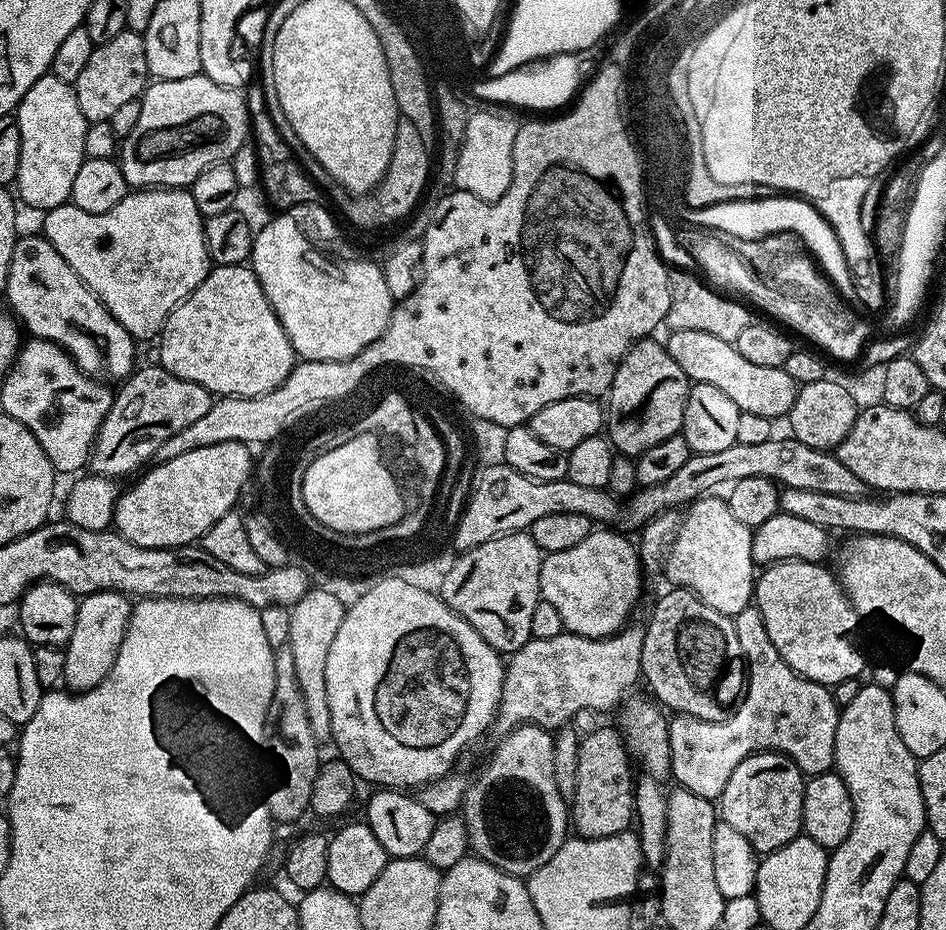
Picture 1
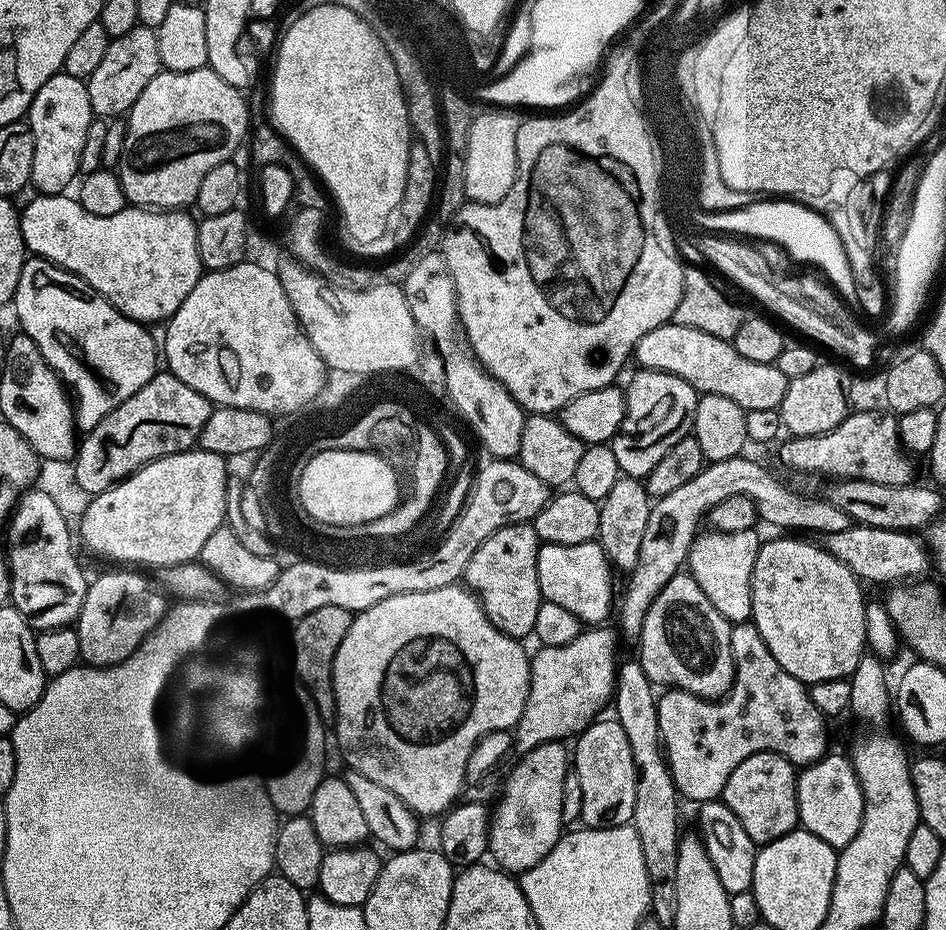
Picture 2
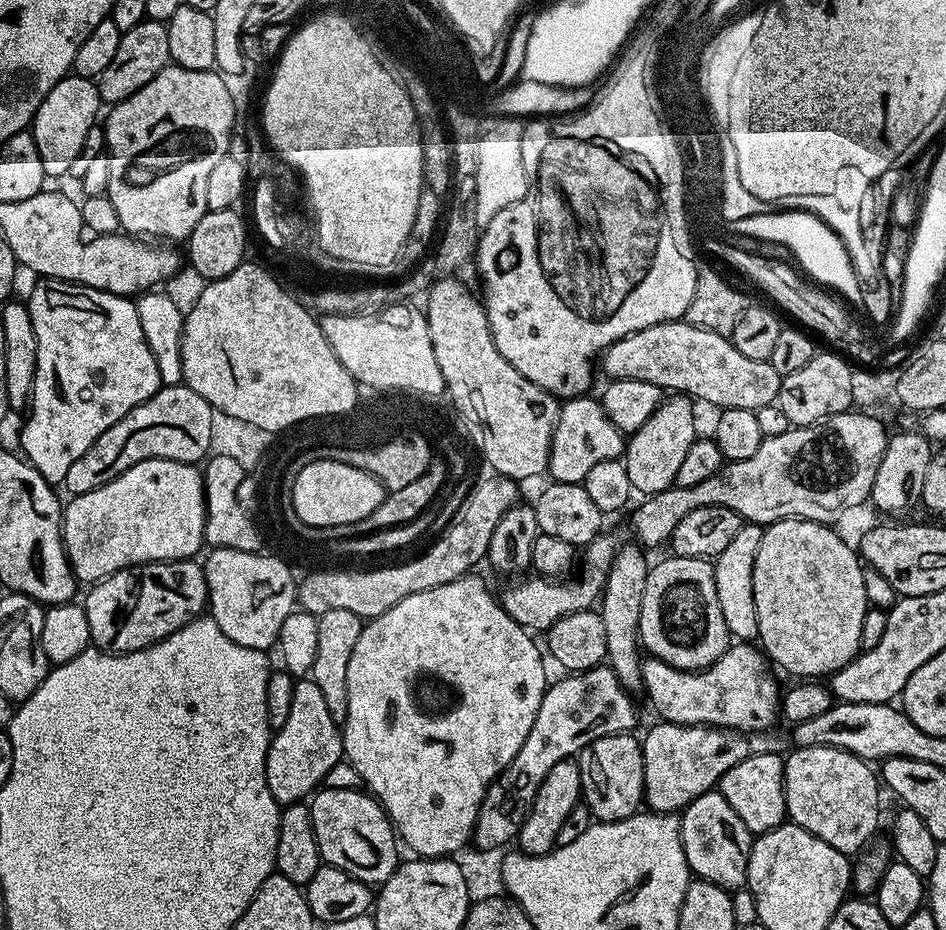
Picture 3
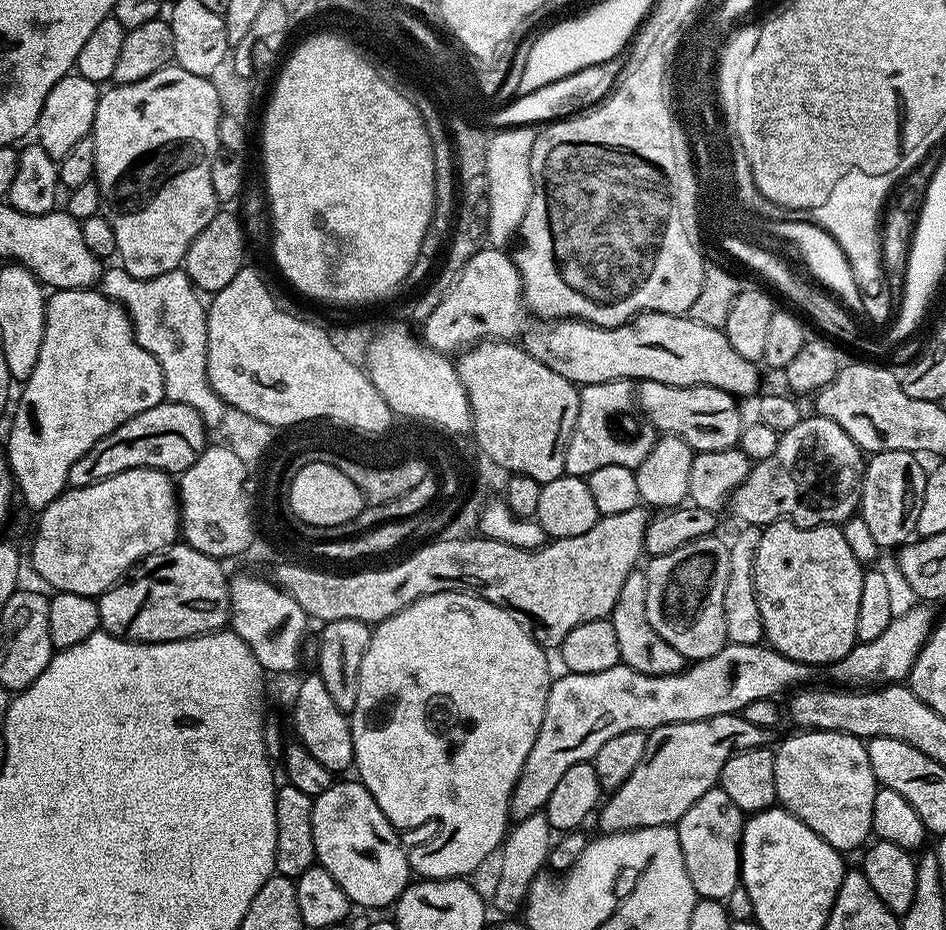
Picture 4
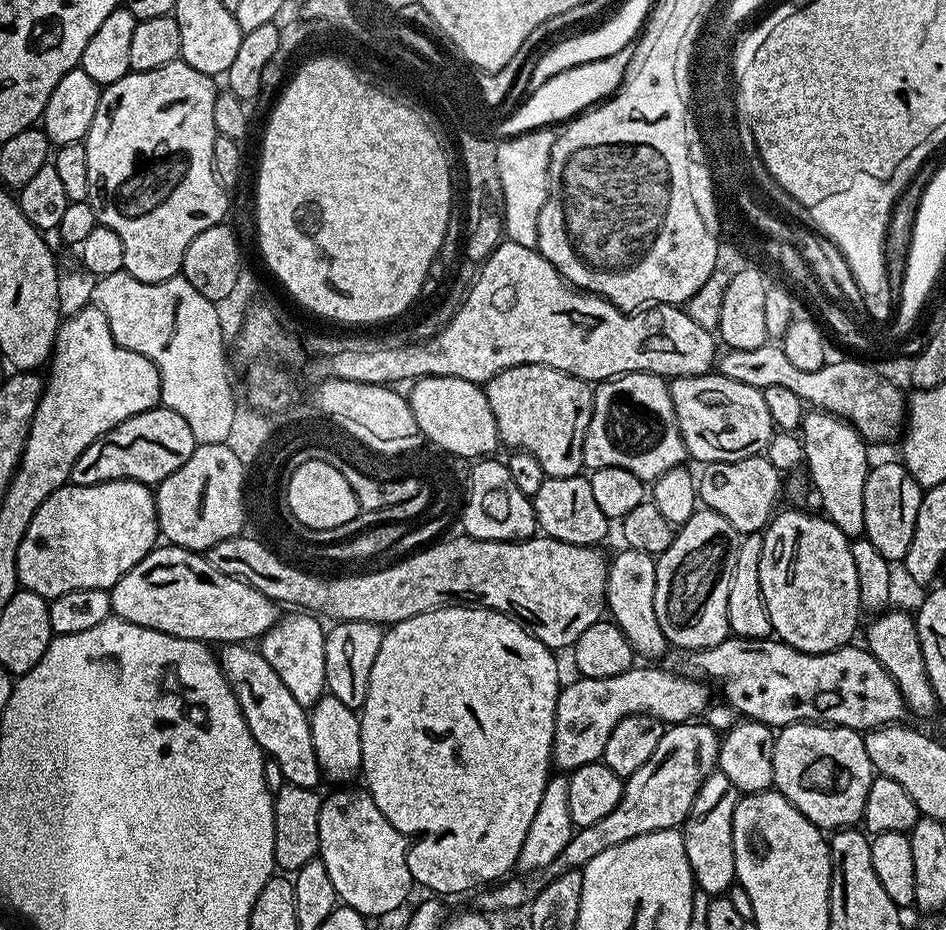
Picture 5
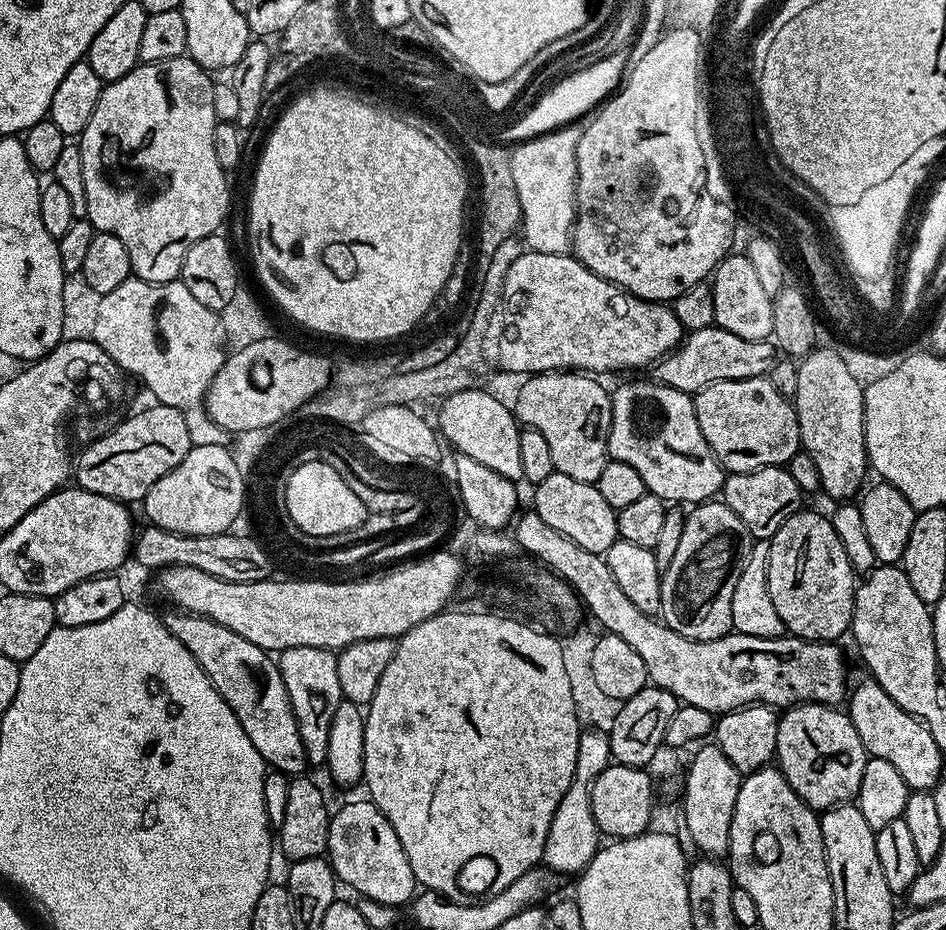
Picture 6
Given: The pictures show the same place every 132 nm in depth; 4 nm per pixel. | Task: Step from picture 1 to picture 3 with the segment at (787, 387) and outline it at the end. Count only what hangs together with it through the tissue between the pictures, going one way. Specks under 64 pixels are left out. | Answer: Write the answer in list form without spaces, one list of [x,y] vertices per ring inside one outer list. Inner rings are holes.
[[[683,319],[638,330],[614,342],[602,353],[603,360],[608,380],[650,382],[662,390],[671,390],[697,401],[705,400],[716,410],[733,408],[755,412],[757,408],[775,404],[780,389],[778,370],[774,370],[768,360],[746,358],[746,354],[741,354],[732,345],[729,337],[714,334]]]

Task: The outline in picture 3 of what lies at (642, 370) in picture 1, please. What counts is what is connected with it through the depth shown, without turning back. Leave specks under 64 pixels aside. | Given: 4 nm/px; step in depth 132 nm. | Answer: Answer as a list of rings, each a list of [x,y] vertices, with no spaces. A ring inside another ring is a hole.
[[[672,394],[669,397],[669,400],[667,397],[667,399],[660,403],[654,410],[654,414],[650,414],[650,418],[646,418],[644,425],[637,432],[631,433],[626,440],[626,447],[622,457],[626,466],[626,474],[630,474],[630,482],[633,489],[637,493],[644,492],[640,494],[643,494],[645,497],[664,492],[667,488],[675,485],[678,469],[686,458],[686,450],[690,450],[690,446],[698,438],[696,416],[692,413],[693,401],[683,394]]]

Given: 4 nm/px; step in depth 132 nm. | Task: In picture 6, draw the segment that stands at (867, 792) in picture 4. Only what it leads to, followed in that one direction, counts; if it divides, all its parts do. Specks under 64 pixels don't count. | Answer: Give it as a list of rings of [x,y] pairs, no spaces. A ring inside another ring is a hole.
[[[798,704],[780,716],[778,726],[778,742],[776,743],[775,763],[786,782],[813,810],[832,808],[835,804],[846,804],[855,801],[858,790],[862,786],[862,770],[866,770],[869,759],[868,751],[862,746],[862,738],[858,738],[858,730],[854,730],[854,722],[847,711],[831,704]]]

